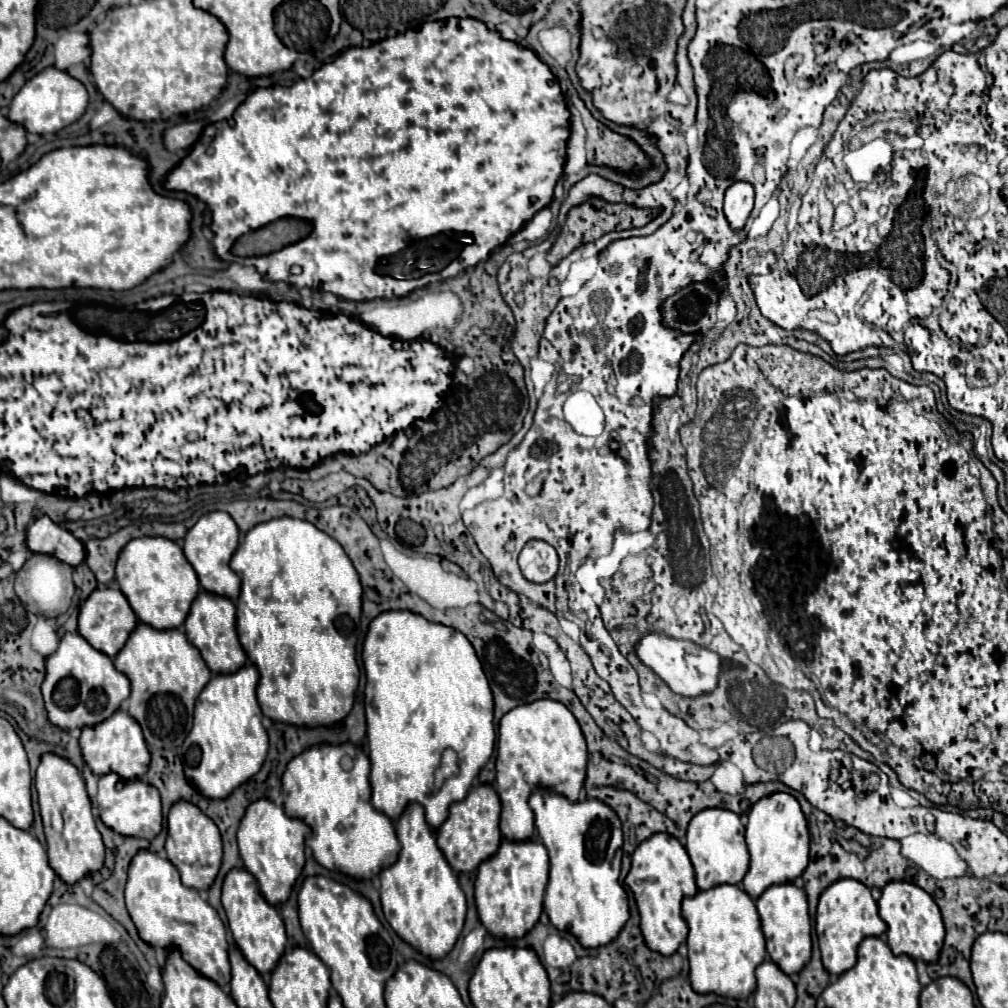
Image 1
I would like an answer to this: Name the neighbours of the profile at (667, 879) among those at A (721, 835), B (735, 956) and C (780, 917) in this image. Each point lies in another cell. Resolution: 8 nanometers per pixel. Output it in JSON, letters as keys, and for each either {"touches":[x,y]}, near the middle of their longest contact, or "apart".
{"A":{"touches":[692,866]},"B":{"touches":[683,915]},"C":"apart"}

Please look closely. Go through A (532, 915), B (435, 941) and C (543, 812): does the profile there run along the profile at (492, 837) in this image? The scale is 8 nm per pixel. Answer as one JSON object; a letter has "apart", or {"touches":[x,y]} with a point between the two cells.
{"A":{"touches":[490,855]},"B":{"touches":[443,854]},"C":"apart"}

